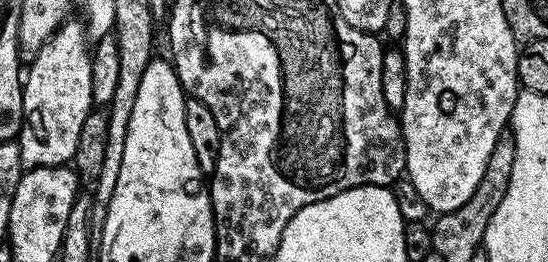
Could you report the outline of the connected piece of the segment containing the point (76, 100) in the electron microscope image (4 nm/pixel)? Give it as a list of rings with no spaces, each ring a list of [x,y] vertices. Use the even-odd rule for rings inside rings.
[[[63,22],[40,48],[40,52],[34,55],[29,63],[30,71],[25,71],[22,84],[22,130],[16,141],[20,160],[26,170],[73,163],[76,143],[80,140],[80,128],[84,128],[84,120],[88,120],[91,110],[95,109],[92,94],[92,42],[87,27],[79,22]]]

